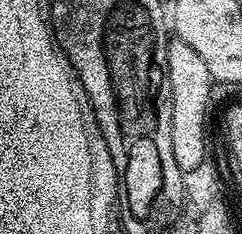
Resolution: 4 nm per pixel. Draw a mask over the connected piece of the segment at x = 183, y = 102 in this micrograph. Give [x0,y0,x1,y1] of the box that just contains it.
[167,37,215,172]

